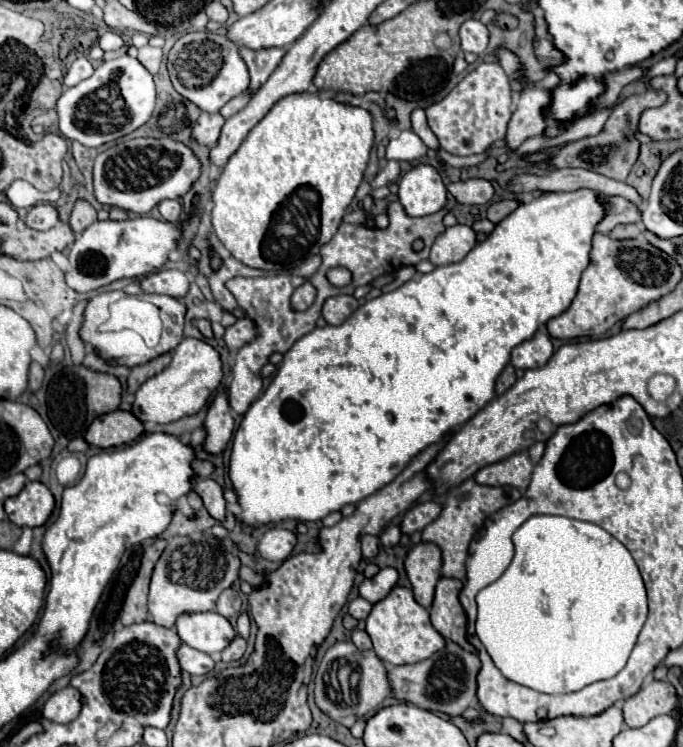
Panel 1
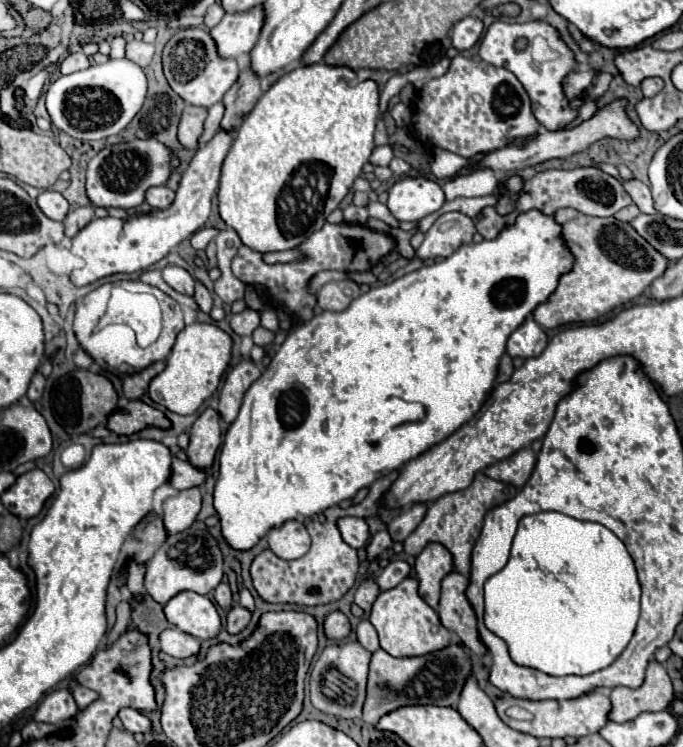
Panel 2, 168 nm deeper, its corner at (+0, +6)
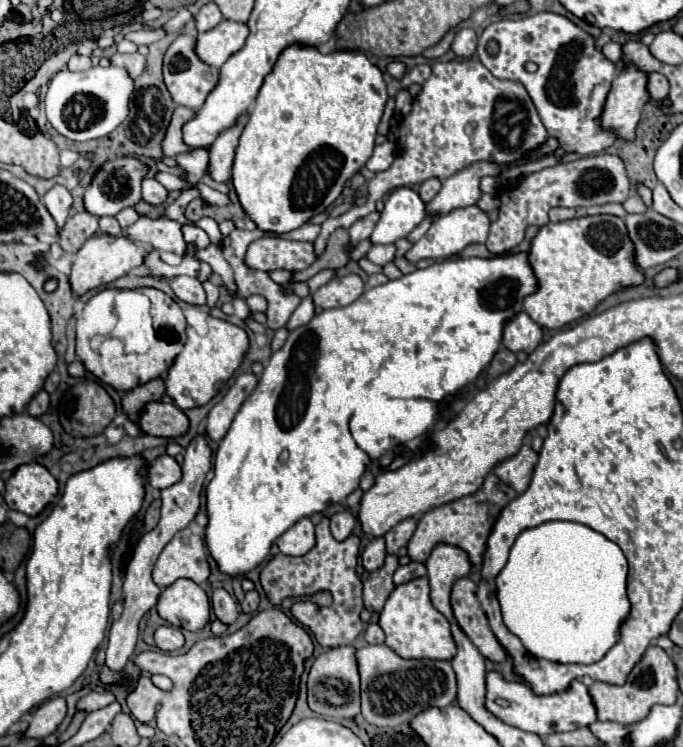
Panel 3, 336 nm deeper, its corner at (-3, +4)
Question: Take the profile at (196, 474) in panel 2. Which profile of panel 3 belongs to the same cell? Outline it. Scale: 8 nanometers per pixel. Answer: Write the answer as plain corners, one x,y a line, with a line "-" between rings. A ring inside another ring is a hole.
160,455
154,463
150,463
146,479
154,489
166,489
178,483
182,477
182,469
170,455

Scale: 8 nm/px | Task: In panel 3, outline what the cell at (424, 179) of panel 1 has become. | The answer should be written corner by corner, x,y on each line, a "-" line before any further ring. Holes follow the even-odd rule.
408,187
394,189
384,203
380,219
370,235
372,245
386,245
406,237
426,217
424,201

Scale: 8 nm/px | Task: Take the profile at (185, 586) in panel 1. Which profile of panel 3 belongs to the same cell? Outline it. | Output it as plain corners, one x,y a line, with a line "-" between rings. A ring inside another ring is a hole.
188,527
178,531
170,539
152,571
154,583
158,587
168,587
180,577
192,579
194,583
202,583
208,579
208,575
210,567
204,539
192,533

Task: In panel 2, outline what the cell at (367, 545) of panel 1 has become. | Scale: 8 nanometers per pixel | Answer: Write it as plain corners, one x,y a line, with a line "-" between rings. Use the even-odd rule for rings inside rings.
343,517
337,523
339,523
339,531
341,531
345,543
349,543
355,549
361,549
361,547
367,545
371,533
369,533
369,527
367,527
367,523
363,519

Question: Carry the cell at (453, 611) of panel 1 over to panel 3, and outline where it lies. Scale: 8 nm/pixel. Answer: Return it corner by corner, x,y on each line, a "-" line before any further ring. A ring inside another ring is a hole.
462,577
452,587
452,609
458,625
478,647
478,651
496,663
502,663
508,653
494,637
488,619
476,599
476,583
470,577

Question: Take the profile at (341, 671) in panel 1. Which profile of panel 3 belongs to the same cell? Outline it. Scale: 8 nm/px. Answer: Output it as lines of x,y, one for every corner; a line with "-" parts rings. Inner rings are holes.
336,647
328,649
316,657
310,673
308,673
308,707
332,719
354,717
360,713
360,675
354,657
354,647

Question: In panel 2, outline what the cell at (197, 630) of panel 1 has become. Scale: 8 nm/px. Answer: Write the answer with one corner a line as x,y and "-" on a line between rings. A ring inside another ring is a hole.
181,591
165,607
167,621
197,639
213,639
221,633
221,617
215,603
199,593

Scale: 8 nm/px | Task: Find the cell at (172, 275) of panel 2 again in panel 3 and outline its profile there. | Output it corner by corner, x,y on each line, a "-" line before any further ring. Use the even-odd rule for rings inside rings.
174,277
170,281
170,287
174,291
174,295
190,305
206,305
206,293
202,289
202,283
196,277

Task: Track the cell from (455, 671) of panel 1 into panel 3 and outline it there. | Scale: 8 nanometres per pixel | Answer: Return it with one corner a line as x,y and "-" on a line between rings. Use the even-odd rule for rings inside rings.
366,645
356,651
362,717
370,725
394,727
412,721
418,713
430,707
446,707
456,699
456,675
450,661
432,659
402,659
386,645

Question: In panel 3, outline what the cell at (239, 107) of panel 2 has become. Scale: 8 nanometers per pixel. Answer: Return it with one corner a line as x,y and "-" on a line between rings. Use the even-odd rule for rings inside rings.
240,117
238,123
232,129
226,129
216,143
210,149
210,161
208,161
208,175
212,181
216,183
228,183
230,175
232,175
232,161
234,161
234,153
238,147
238,139
240,133
246,125
248,117

